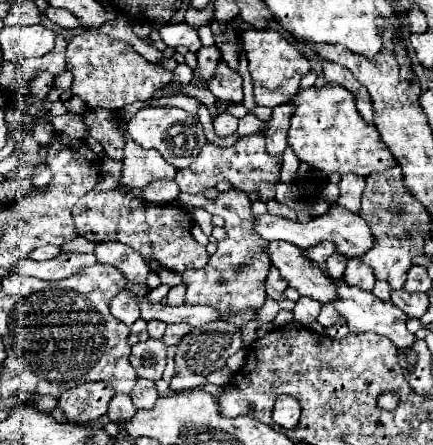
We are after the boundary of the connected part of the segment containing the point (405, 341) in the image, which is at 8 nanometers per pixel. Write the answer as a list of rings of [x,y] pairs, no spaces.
[[[335,279],[337,283],[337,303],[333,303],[333,307],[339,311],[339,315],[343,315],[347,319],[347,325],[353,333],[361,333],[361,331],[371,331],[375,329],[379,335],[385,335],[387,339],[391,339],[391,343],[397,347],[397,353],[405,353],[405,361],[407,361],[407,369],[411,371],[417,363],[417,353],[411,349],[411,345],[415,343],[415,335],[409,333],[409,329],[405,327],[407,323],[407,315],[403,311],[397,311],[397,307],[393,307],[393,303],[389,301],[381,301],[377,299],[373,293],[357,289],[357,287],[349,287],[343,279]]]

